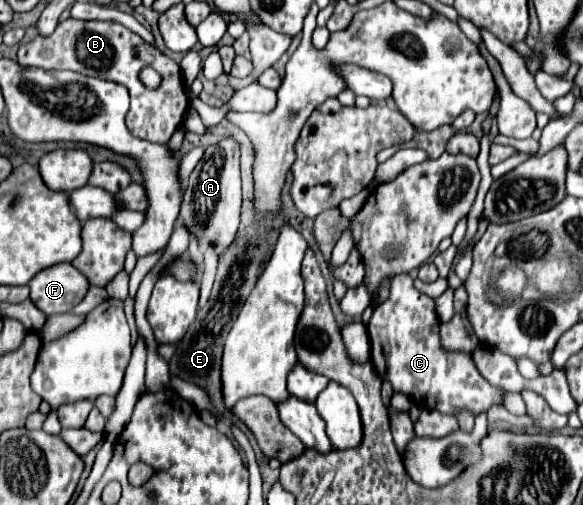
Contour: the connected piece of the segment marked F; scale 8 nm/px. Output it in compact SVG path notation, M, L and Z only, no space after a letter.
M58 263L56 267L48 267L40 271L30 287L30 299L32 303L44 313L44 315L56 315L56 313L68 313L76 303L80 303L90 283L72 267L72 263Z

